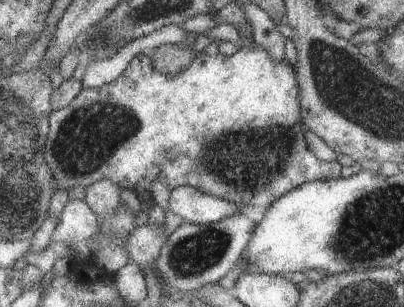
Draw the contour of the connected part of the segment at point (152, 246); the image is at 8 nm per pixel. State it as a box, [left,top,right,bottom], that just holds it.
[126,222,168,270]

